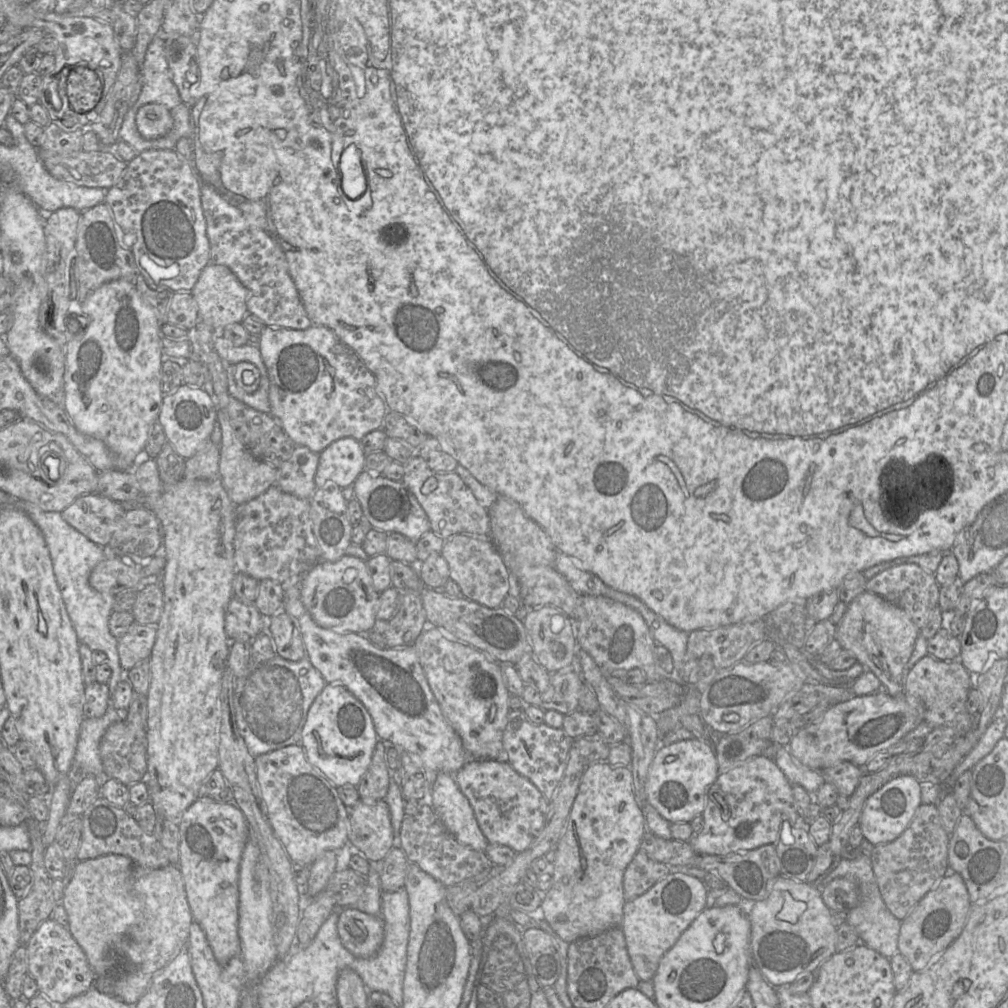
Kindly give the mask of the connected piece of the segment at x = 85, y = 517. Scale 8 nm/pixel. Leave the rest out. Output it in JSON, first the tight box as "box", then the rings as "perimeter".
{"box":[61,494,125,546],"perimeter":[[[88,494],[77,498],[61,515],[90,541],[107,546],[125,512],[119,502],[99,494]]]}

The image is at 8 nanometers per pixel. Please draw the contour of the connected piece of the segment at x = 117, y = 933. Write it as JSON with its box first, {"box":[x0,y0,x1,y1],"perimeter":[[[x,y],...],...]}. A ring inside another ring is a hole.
{"box":[61,854,193,1006],"perimeter":[[[119,854],[78,862],[71,880],[65,887],[61,904],[68,915],[68,930],[85,952],[89,964],[96,973],[95,986],[101,992],[132,1006],[146,993],[154,977],[186,948],[193,923],[178,865],[141,870],[129,857]],[[124,938],[126,942],[122,952],[133,969],[122,975],[114,975],[109,973],[112,965],[108,963],[108,959],[114,946]]]}

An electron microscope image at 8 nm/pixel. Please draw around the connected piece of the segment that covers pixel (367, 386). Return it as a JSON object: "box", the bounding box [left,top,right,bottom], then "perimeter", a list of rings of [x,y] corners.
{"box":[259,324,387,454],"perimeter":[[[312,324],[311,327],[305,330],[296,330],[279,326],[266,326],[260,334],[259,350],[269,377],[270,415],[272,415],[281,424],[287,435],[296,446],[305,446],[312,452],[319,454],[332,442],[340,438],[353,437],[359,441],[369,432],[383,427],[385,416],[387,414],[387,404],[380,392],[376,377],[369,370],[364,361],[357,355],[357,353],[347,346],[328,327]]]}

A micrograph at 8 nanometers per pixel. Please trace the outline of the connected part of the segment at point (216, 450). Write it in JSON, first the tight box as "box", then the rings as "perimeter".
{"box":[183,440,220,479],"perimeter":[[[207,440],[189,459],[186,459],[183,478],[213,479],[219,477],[220,447]]]}

